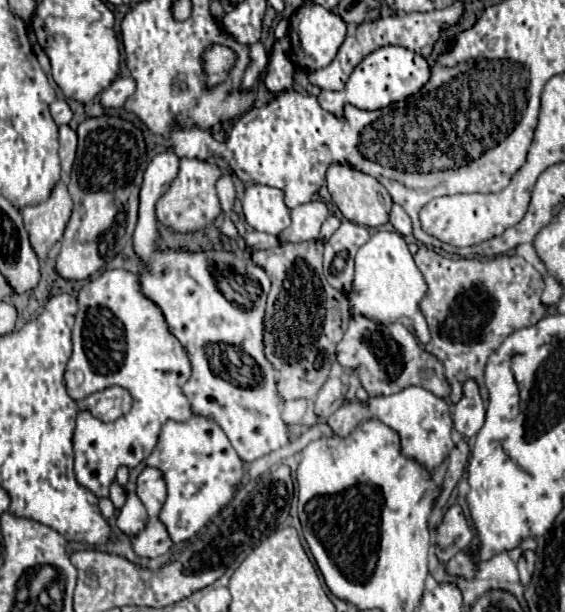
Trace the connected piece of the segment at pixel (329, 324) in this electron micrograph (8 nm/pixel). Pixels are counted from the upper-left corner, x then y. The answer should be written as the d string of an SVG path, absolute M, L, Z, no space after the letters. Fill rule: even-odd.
M322 241L280 243L266 251L254 251L252 261L272 279L264 317L266 357L278 371L278 391L288 399L314 399L326 383L330 367L336 361L336 345L342 339L342 317L338 303L344 303L340 291L332 291L322 271Z

